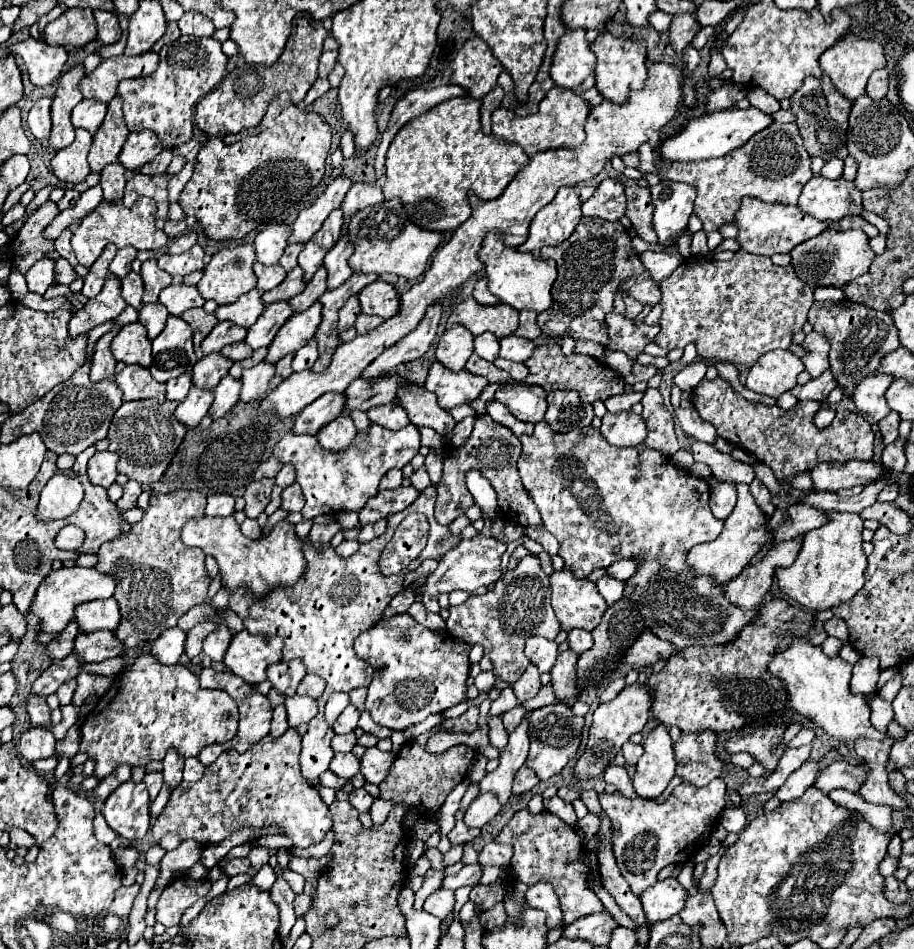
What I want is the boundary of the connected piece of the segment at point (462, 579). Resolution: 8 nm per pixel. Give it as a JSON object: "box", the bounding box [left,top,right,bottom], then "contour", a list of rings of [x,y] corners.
{"box":[421,535,507,613],"contour":[[[475,535],[473,539],[463,539],[455,549],[451,549],[441,561],[439,567],[429,573],[427,581],[421,585],[421,597],[423,597],[423,605],[433,611],[439,613],[441,607],[438,597],[441,593],[451,593],[451,591],[467,591],[473,593],[479,587],[489,587],[493,585],[497,579],[501,579],[503,571],[501,571],[501,557],[507,551],[507,545],[503,541],[497,541],[493,537],[485,537],[485,535]]]}

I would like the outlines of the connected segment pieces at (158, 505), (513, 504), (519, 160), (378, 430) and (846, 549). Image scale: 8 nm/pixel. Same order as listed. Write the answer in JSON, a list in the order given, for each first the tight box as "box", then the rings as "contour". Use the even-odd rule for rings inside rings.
[{"box":[95,491,209,649],"contour":[[[175,491],[151,497],[143,519],[129,533],[121,533],[117,539],[99,547],[95,569],[115,577],[117,589],[113,597],[121,609],[121,623],[113,633],[125,639],[125,649],[131,649],[143,639],[157,639],[165,629],[175,627],[183,613],[207,599],[209,577],[205,573],[205,553],[183,545],[179,537],[191,517],[205,517],[203,493]]]},{"box":[435,415,541,527],"contour":[[[487,415],[475,417],[475,427],[473,433],[469,435],[467,443],[461,447],[451,447],[449,455],[443,457],[443,475],[441,481],[435,485],[437,487],[437,503],[435,503],[435,519],[441,525],[449,525],[457,517],[465,515],[465,511],[475,505],[467,485],[465,485],[465,475],[467,471],[475,469],[489,479],[497,493],[499,509],[507,517],[507,521],[515,521],[515,525],[521,527],[541,527],[541,515],[537,511],[537,505],[531,501],[531,495],[523,489],[523,483],[519,483],[519,471],[517,471],[517,461],[521,457],[521,441],[503,425],[491,421]]]},{"box":[383,97,529,235],"contour":[[[473,97],[449,99],[425,115],[415,117],[395,135],[387,151],[387,181],[383,185],[383,195],[385,199],[401,197],[415,225],[449,235],[469,217],[469,191],[479,199],[495,199],[515,173],[527,165],[529,157],[523,149],[483,135],[479,107],[481,101]]]},{"box":[273,423,421,519],"contour":[[[409,423],[399,431],[389,431],[379,425],[371,425],[369,431],[359,431],[353,445],[345,453],[327,453],[317,437],[287,433],[277,445],[273,455],[281,463],[291,463],[297,473],[297,483],[305,495],[303,515],[313,519],[315,515],[333,515],[339,511],[359,511],[369,497],[377,493],[381,477],[389,469],[405,467],[421,447],[419,427]]]},{"box":[775,513,867,611],"contour":[[[827,513],[827,523],[803,535],[801,551],[791,567],[779,567],[775,571],[779,589],[801,603],[807,609],[823,611],[841,605],[857,595],[863,587],[863,571],[867,567],[867,557],[861,549],[863,519],[857,513]]]}]

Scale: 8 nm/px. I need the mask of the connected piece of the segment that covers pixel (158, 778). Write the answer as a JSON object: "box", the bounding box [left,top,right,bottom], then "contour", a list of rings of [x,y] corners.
{"box":[143,773,163,801],"contour":[[[147,773],[147,775],[143,777],[143,783],[145,783],[147,791],[149,791],[151,801],[155,801],[157,793],[159,793],[161,787],[163,787],[163,775],[161,775],[161,773]]]}

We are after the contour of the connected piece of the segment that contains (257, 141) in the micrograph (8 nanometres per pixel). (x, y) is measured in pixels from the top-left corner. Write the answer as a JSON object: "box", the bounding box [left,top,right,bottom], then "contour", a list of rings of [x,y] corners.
{"box":[179,93,331,241],"contour":[[[287,93],[277,95],[269,107],[265,117],[255,129],[241,131],[237,135],[209,139],[195,161],[195,171],[185,189],[181,191],[179,205],[187,215],[197,217],[203,225],[205,235],[217,241],[223,239],[239,239],[249,231],[257,229],[279,217],[287,207],[295,205],[303,195],[307,195],[315,185],[321,183],[325,175],[325,159],[331,149],[331,127],[329,123],[309,111],[301,111],[291,103]]]}

